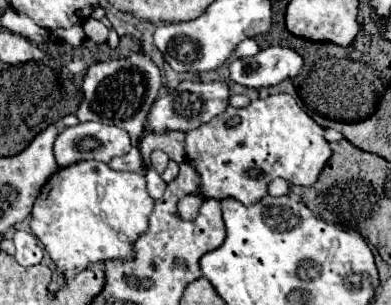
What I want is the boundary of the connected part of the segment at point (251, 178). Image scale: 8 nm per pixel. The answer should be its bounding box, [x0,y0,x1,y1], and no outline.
[177,93,331,219]

